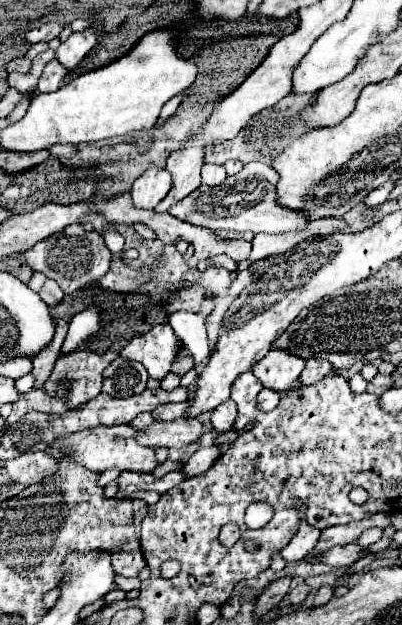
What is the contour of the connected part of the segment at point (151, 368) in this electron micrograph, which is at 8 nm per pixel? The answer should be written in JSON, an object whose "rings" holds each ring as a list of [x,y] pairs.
{"rings":[[[163,323],[163,325],[155,325],[145,335],[133,337],[121,349],[119,355],[125,359],[143,363],[149,377],[161,381],[171,371],[171,367],[177,359],[177,353],[179,353],[177,337],[175,337],[173,329],[167,323]]]}

